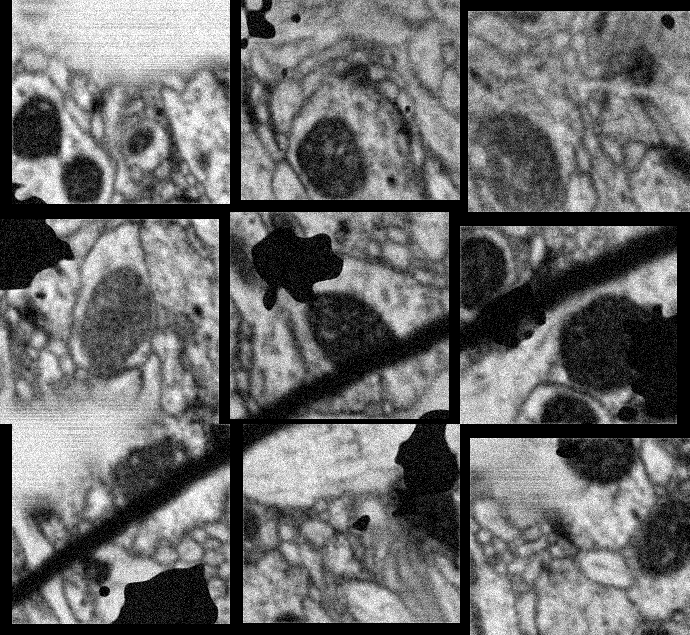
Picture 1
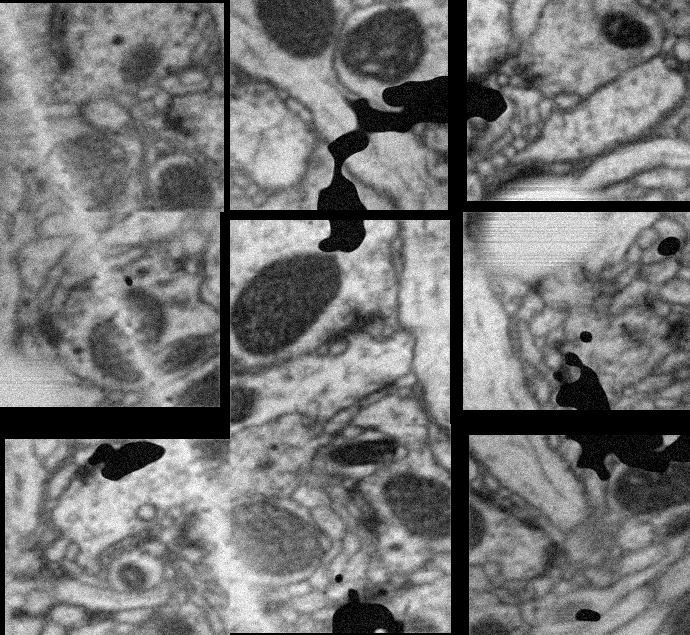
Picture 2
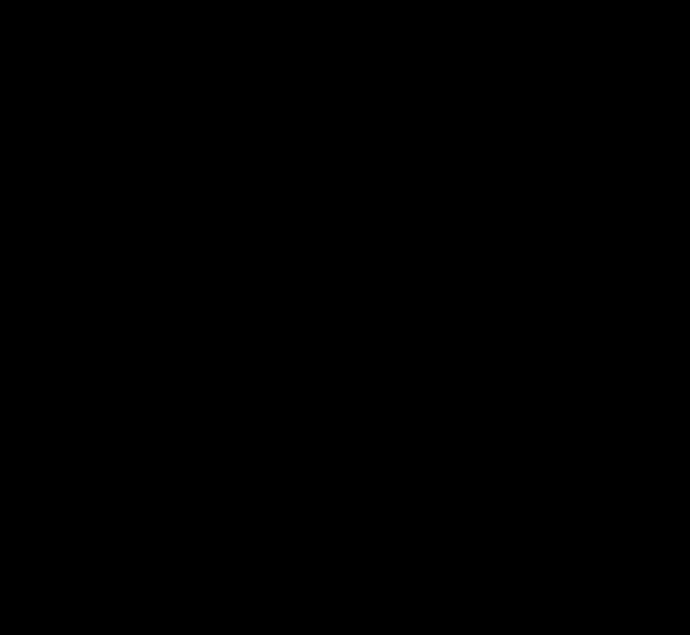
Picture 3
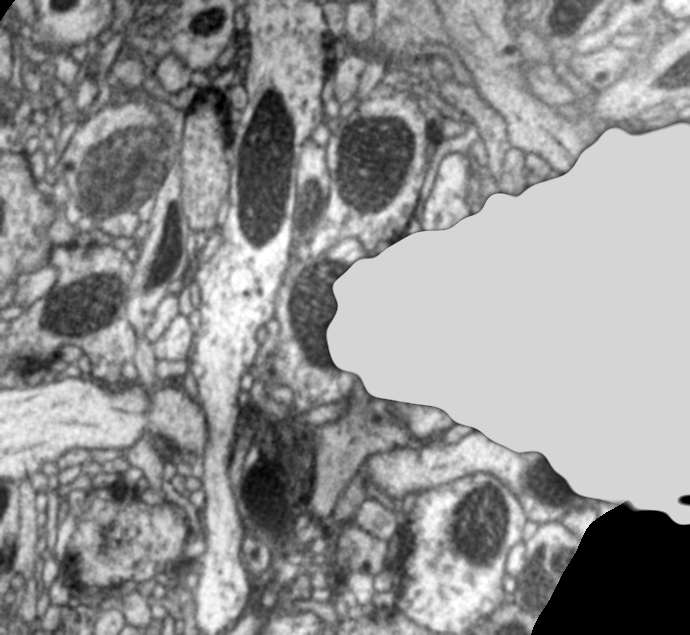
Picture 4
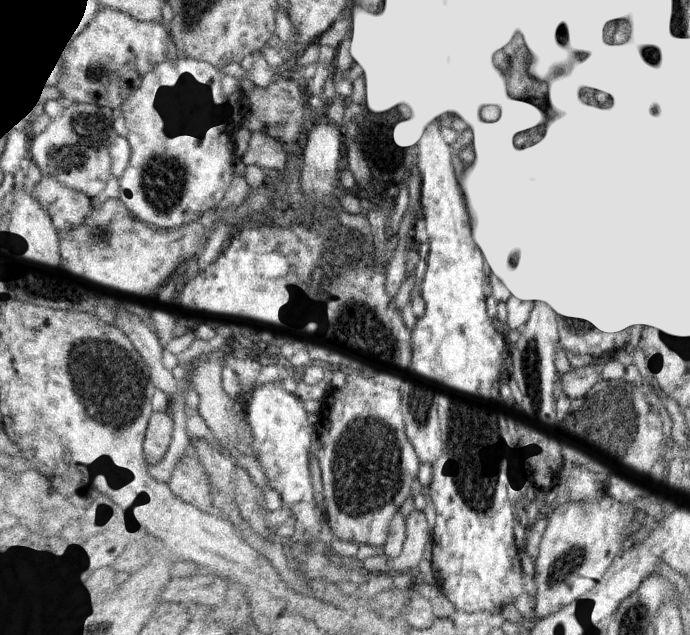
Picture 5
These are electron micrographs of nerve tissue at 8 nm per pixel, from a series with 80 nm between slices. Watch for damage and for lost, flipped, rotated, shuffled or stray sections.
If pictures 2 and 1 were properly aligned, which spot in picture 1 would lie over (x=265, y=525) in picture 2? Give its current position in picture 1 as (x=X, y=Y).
(x=126, y=317)

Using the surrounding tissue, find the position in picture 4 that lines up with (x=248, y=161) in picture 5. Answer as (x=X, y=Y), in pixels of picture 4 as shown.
(x=398, y=511)

